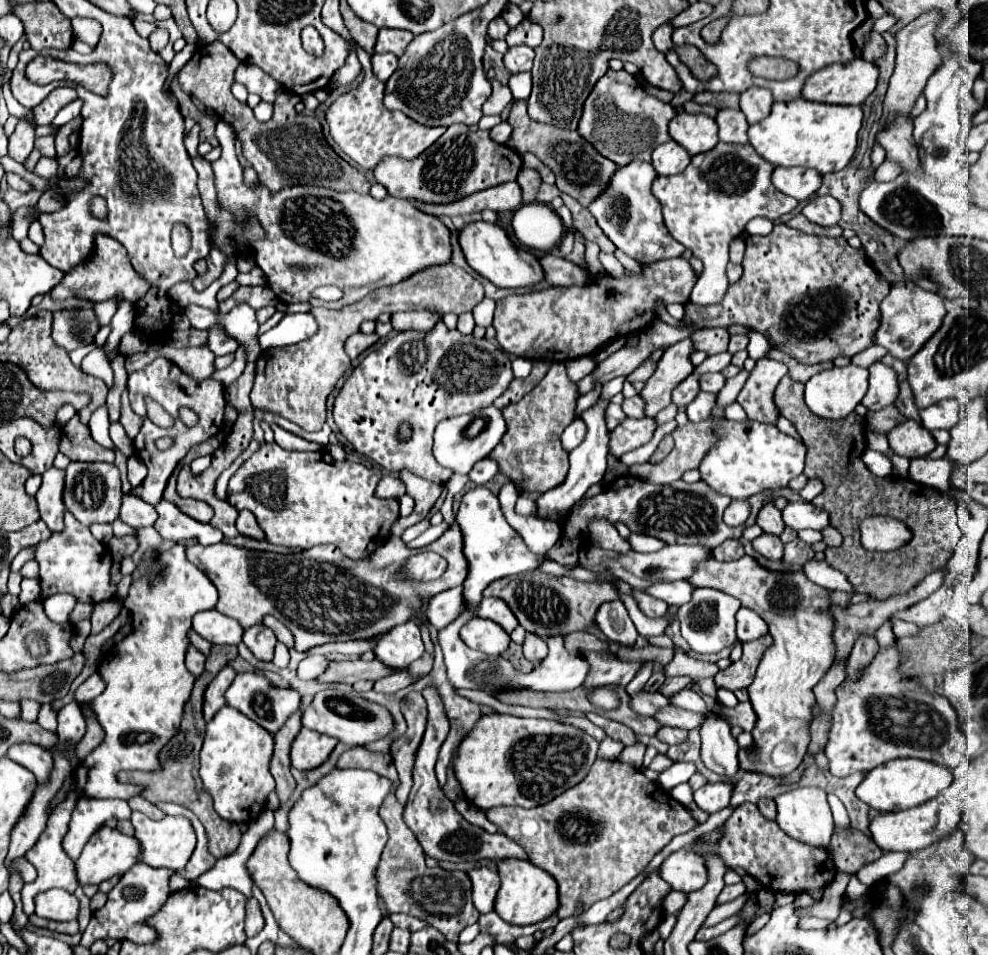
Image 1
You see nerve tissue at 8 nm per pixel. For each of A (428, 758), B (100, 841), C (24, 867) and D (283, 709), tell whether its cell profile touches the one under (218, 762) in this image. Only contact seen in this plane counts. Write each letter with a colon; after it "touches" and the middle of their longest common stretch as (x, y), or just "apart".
A: apart
B: apart
C: apart
D: touches (250, 718)

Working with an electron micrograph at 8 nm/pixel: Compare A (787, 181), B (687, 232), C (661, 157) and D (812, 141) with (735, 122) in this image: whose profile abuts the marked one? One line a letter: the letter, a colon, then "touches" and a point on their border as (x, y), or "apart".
A: apart
B: touches (733, 143)
C: apart
D: touches (746, 134)

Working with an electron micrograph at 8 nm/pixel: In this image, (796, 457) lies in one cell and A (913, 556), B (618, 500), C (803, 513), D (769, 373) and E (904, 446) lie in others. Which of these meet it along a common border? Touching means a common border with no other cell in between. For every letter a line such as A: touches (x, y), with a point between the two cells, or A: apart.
A: touches (805, 456)
B: touches (730, 501)
C: apart
D: touches (761, 422)
E: apart

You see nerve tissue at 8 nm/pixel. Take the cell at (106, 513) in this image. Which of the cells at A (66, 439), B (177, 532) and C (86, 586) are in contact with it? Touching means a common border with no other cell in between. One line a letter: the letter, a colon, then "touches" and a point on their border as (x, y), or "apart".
A: touches (93, 460)
B: apart
C: touches (77, 519)

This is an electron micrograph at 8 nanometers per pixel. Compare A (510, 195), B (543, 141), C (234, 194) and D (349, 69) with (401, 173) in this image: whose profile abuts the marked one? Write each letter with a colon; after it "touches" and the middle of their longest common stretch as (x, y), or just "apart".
A: touches (461, 197)
B: touches (512, 149)
C: touches (397, 197)
D: apart

